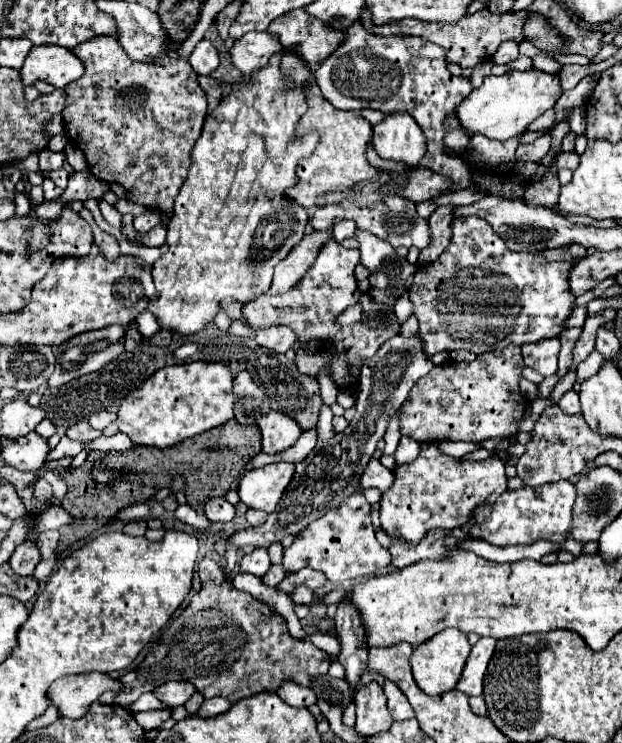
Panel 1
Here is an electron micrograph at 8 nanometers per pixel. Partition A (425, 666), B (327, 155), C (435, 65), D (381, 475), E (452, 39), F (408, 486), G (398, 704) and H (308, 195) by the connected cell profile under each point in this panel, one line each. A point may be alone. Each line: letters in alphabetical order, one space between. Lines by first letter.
A
B H
C
D
E
F
G

